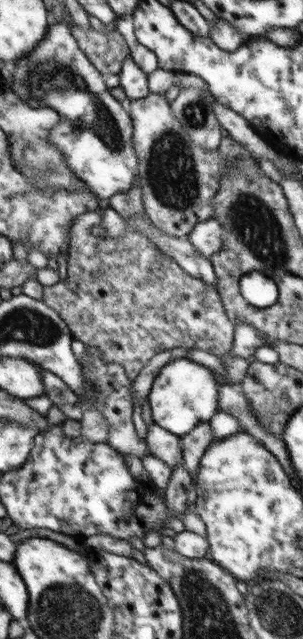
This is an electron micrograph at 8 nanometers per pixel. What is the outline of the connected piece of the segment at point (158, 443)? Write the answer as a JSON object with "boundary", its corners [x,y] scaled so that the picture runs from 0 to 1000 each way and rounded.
{"boundary":[[[505,662],[485,667],[485,685],[479,689],[492,710],[538,720],[568,734],[591,723],[604,725],[604,701],[594,695],[597,684]]]}

